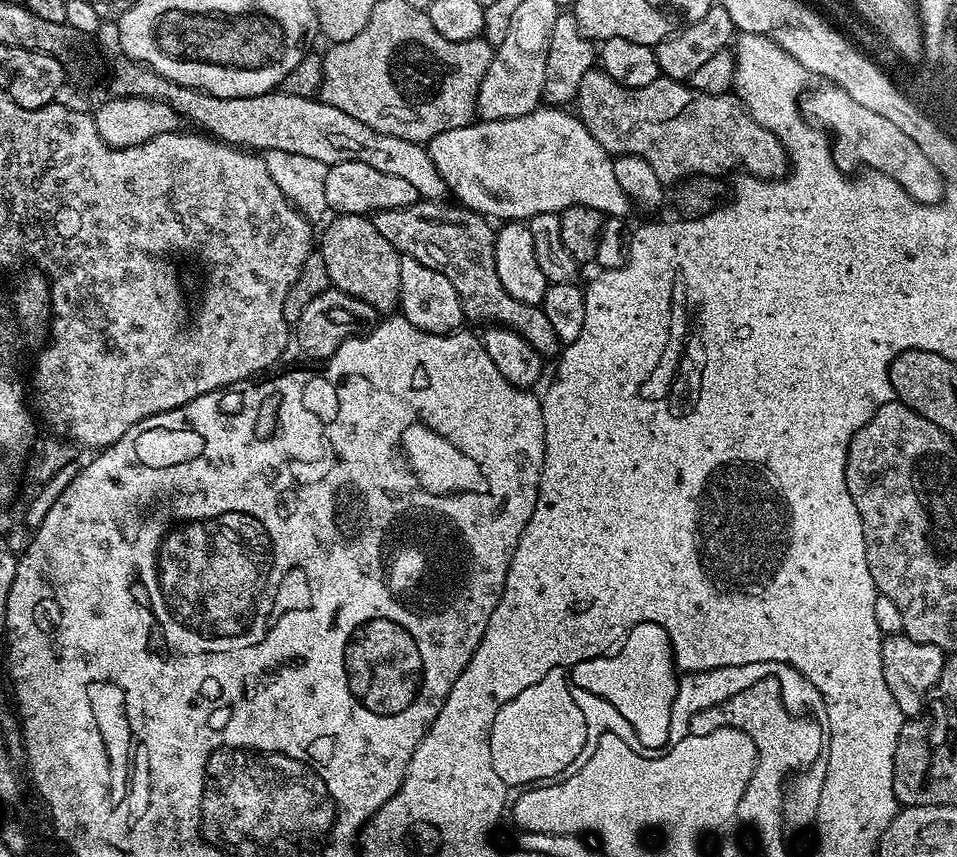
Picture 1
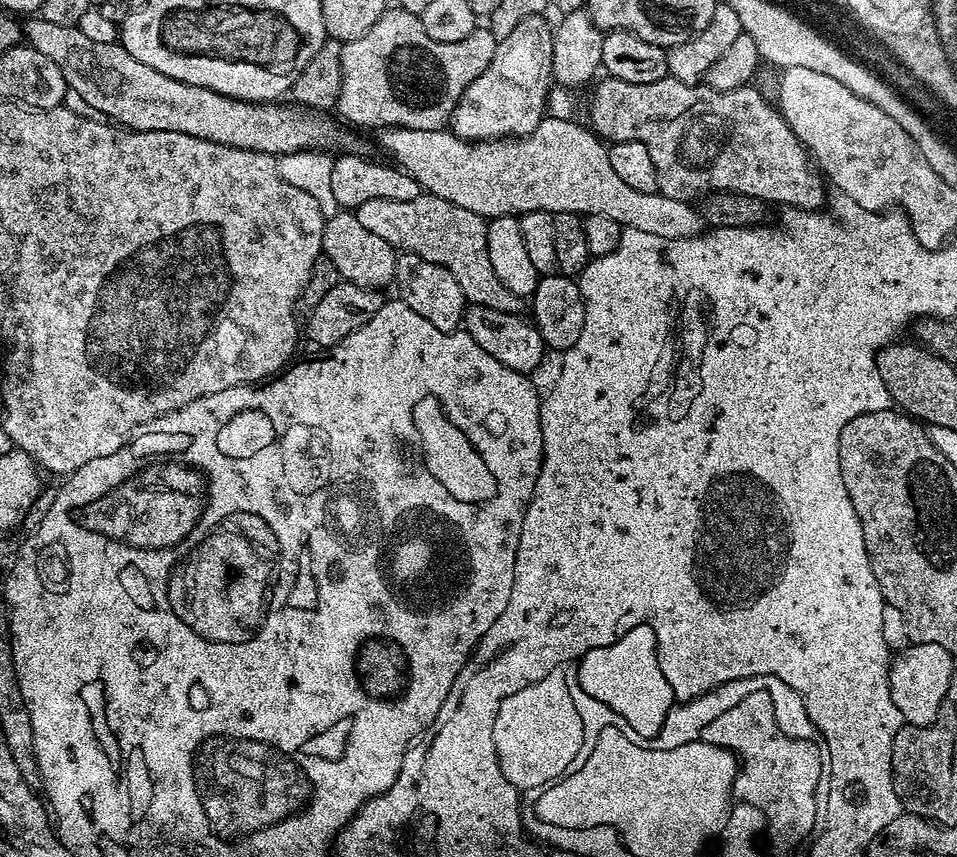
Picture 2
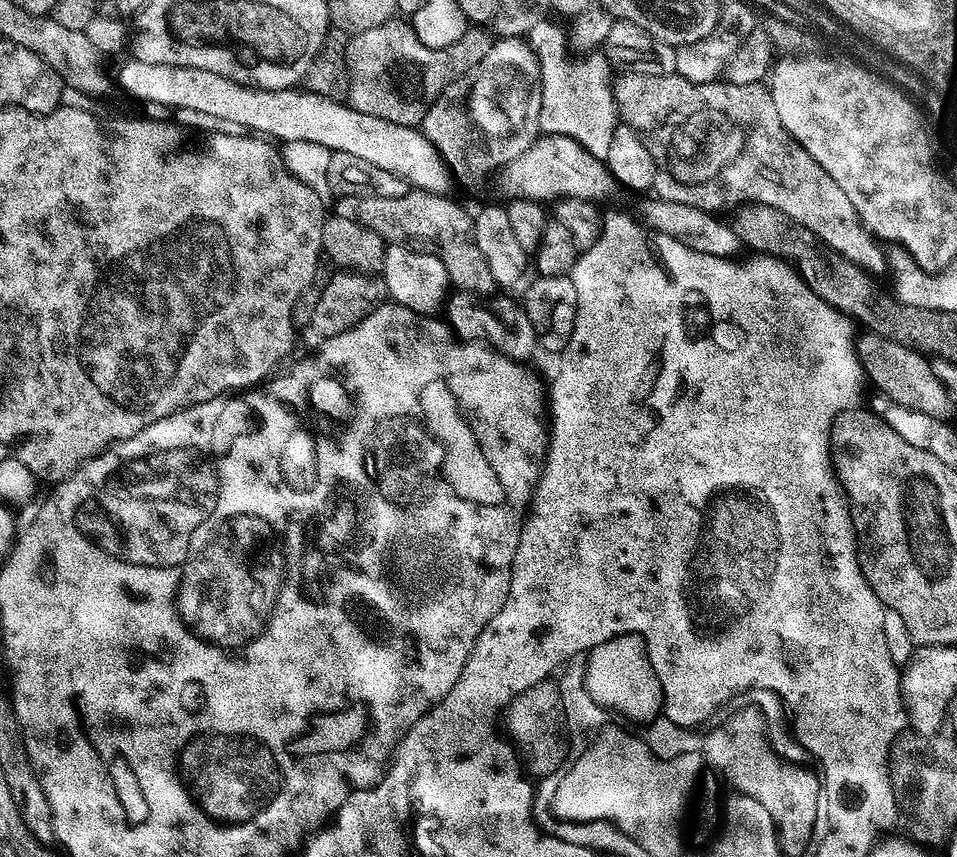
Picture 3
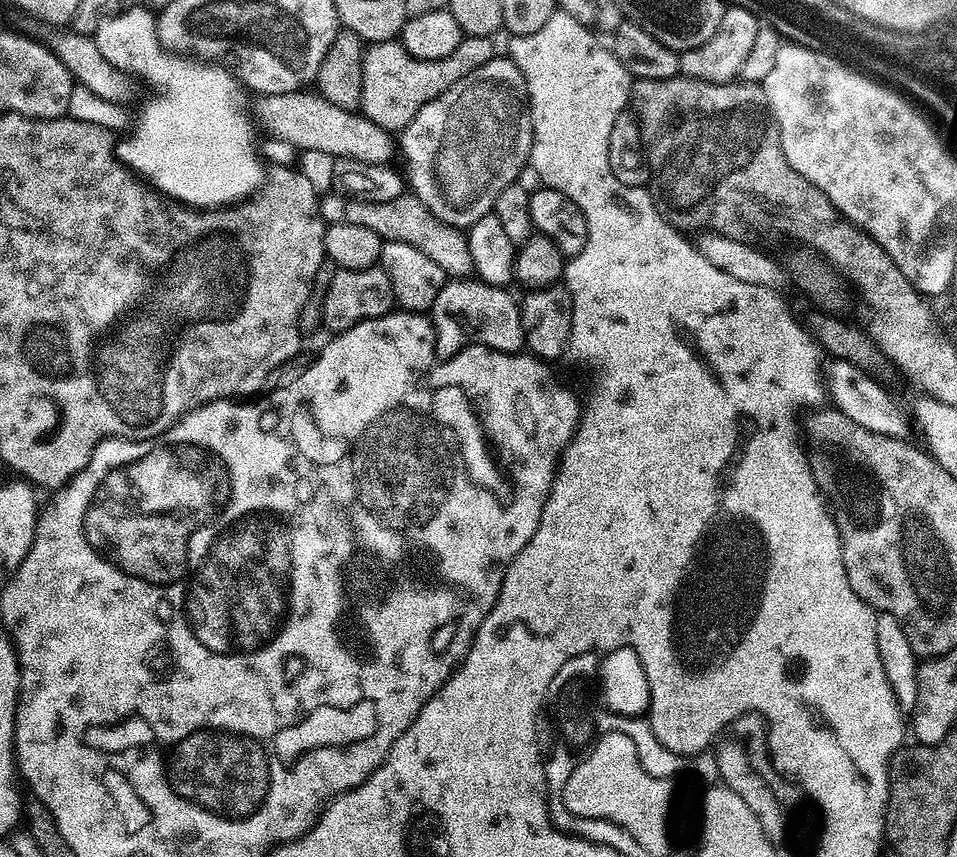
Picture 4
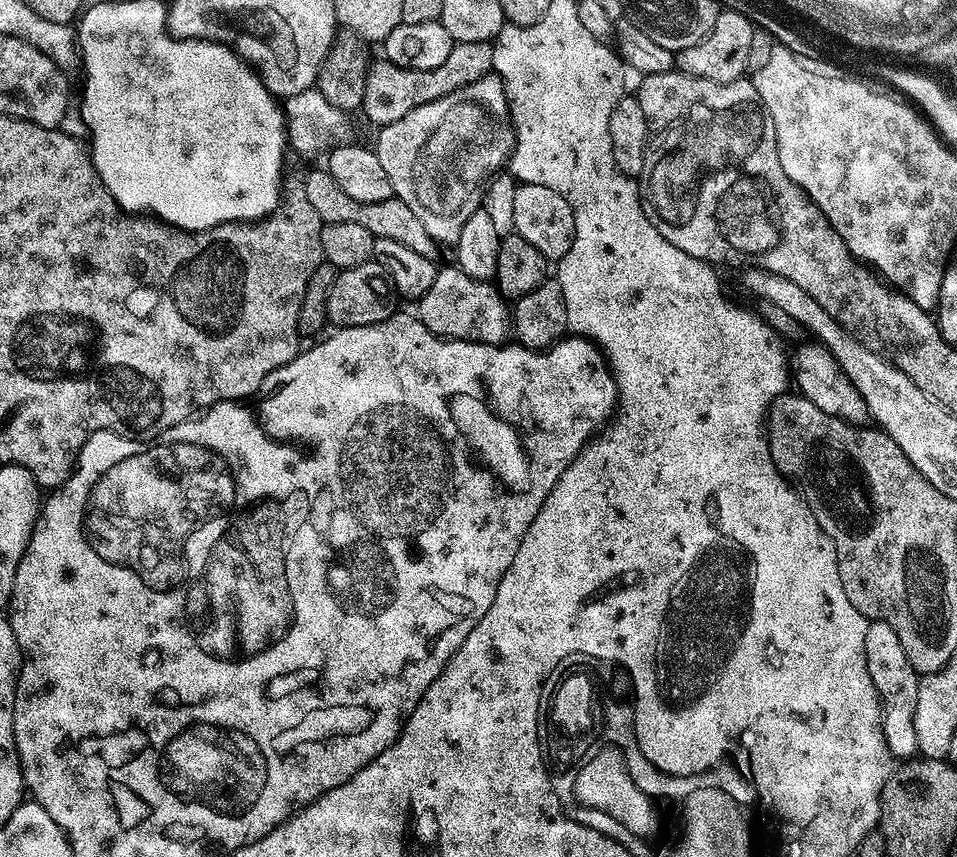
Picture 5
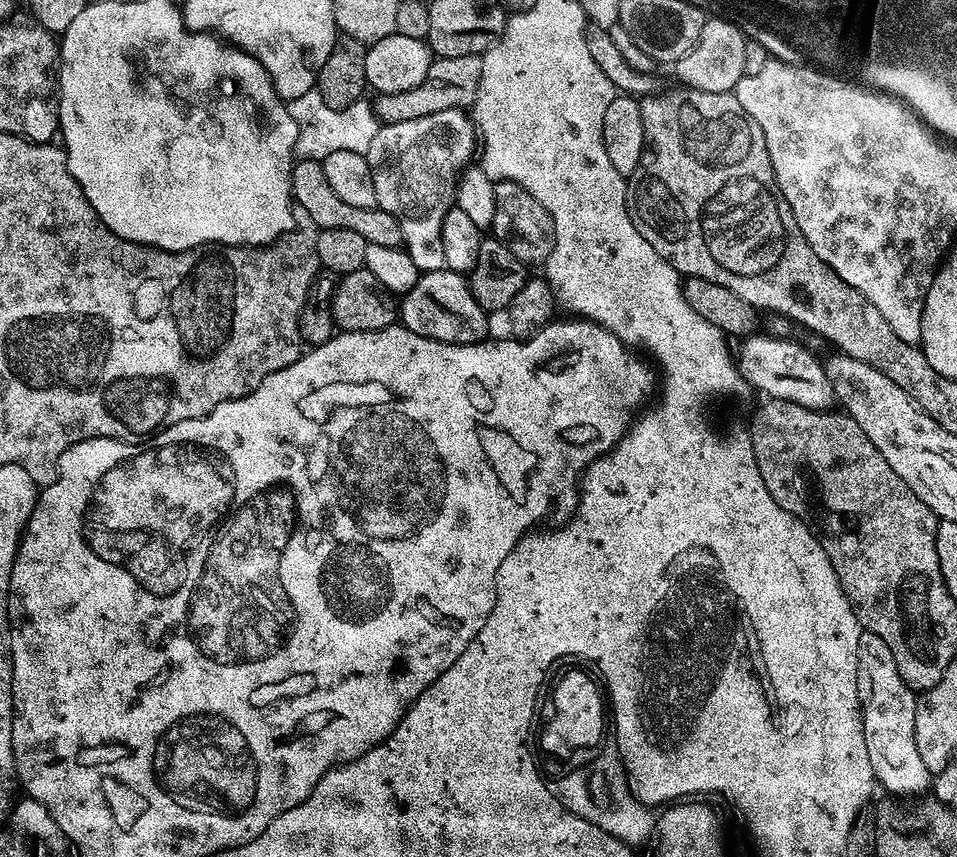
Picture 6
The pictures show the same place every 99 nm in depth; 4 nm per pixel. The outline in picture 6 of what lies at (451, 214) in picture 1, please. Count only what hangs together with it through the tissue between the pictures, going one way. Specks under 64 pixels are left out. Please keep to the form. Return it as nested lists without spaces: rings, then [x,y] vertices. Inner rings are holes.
[[[297,159],[292,165],[292,196],[298,205],[299,211],[305,212],[307,219],[315,224],[317,229],[337,228],[338,230],[355,230],[366,238],[368,244],[378,246],[390,246],[399,248],[403,245],[404,235],[400,224],[386,210],[379,206],[375,208],[363,208],[362,206],[350,206],[334,194],[333,187],[326,180],[324,165],[319,159]]]

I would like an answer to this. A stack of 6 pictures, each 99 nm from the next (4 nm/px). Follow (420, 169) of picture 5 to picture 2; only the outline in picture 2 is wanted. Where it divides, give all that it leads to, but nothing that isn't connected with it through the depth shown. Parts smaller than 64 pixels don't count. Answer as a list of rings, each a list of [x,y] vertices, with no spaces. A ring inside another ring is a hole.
[[[541,14],[524,18],[514,26],[513,32],[499,41],[496,45],[496,53],[486,70],[466,86],[462,98],[456,104],[452,112],[450,130],[456,136],[465,138],[479,138],[481,140],[491,140],[493,138],[515,138],[518,136],[528,136],[541,120],[546,116],[546,105],[548,94],[554,84],[552,74],[552,37],[554,35],[553,25],[548,25],[547,15]]]

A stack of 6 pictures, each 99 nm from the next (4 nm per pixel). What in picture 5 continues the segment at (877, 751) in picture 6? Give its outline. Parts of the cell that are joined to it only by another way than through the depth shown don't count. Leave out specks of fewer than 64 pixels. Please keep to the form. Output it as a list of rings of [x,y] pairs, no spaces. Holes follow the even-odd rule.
[[[871,621],[866,630],[866,666],[880,695],[880,729],[884,731],[884,747],[894,758],[912,758],[917,755],[918,734],[914,734],[914,706],[918,702],[920,676],[910,666],[898,634],[886,622]]]

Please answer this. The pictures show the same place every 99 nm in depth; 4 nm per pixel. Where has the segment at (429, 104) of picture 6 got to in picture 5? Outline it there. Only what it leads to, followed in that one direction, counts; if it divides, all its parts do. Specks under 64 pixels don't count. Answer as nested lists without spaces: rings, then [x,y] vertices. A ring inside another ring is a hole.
[[[456,44],[450,50],[450,58],[429,72],[411,72],[408,68],[398,68],[387,62],[379,63],[373,63],[368,69],[362,105],[362,113],[375,126],[398,122],[398,118],[406,118],[410,110],[454,94],[489,75],[492,72],[492,44]]]

